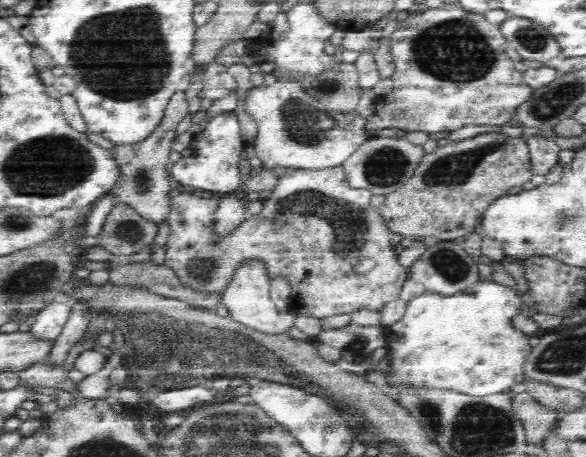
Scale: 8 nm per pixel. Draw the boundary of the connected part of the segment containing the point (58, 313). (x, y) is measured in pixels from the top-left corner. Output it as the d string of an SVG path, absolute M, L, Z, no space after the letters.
M52 302L35 314L35 322L28 331L37 340L53 342L63 330L72 309L67 304Z

